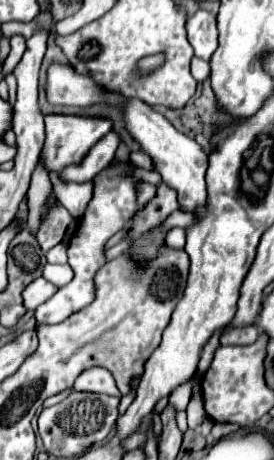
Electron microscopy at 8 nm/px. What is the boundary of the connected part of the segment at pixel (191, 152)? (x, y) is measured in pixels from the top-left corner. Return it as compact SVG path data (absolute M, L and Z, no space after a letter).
M140 99L126 101L126 129L154 159L156 171L162 175L162 181L178 191L178 201L184 211L194 211L198 205L206 203L204 175L208 167L208 155L200 149L200 145L194 139L180 133L164 115L156 113L150 105L146 105Z

